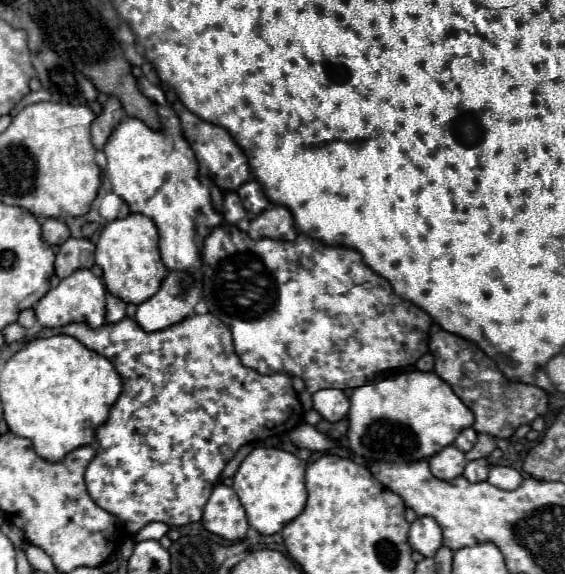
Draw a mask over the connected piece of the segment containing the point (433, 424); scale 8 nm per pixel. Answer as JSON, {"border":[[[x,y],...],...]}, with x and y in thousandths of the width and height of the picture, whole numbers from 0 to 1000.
{"border":[[[722,645],[708,648],[697,659],[683,659],[630,676],[627,686],[619,690],[616,732],[619,742],[612,753],[612,770],[630,794],[665,805],[736,805],[747,798],[761,798],[782,780],[796,777],[821,746],[832,746],[839,739],[839,721],[800,683],[800,676],[786,662],[779,662],[779,655],[772,655],[768,648]]]}

